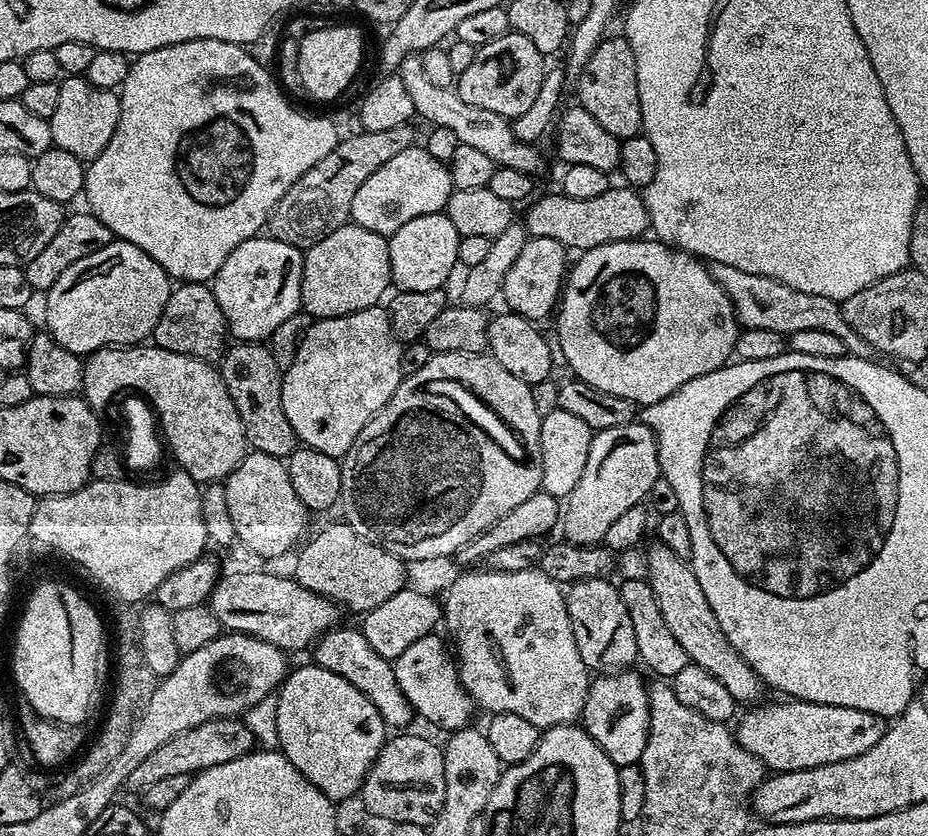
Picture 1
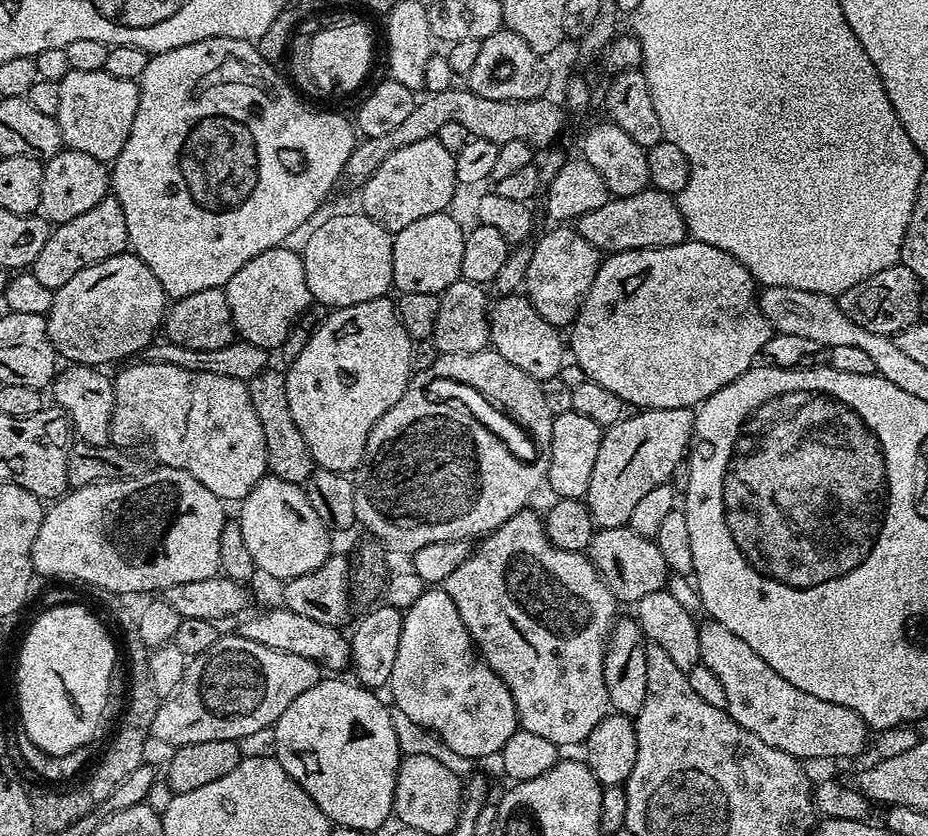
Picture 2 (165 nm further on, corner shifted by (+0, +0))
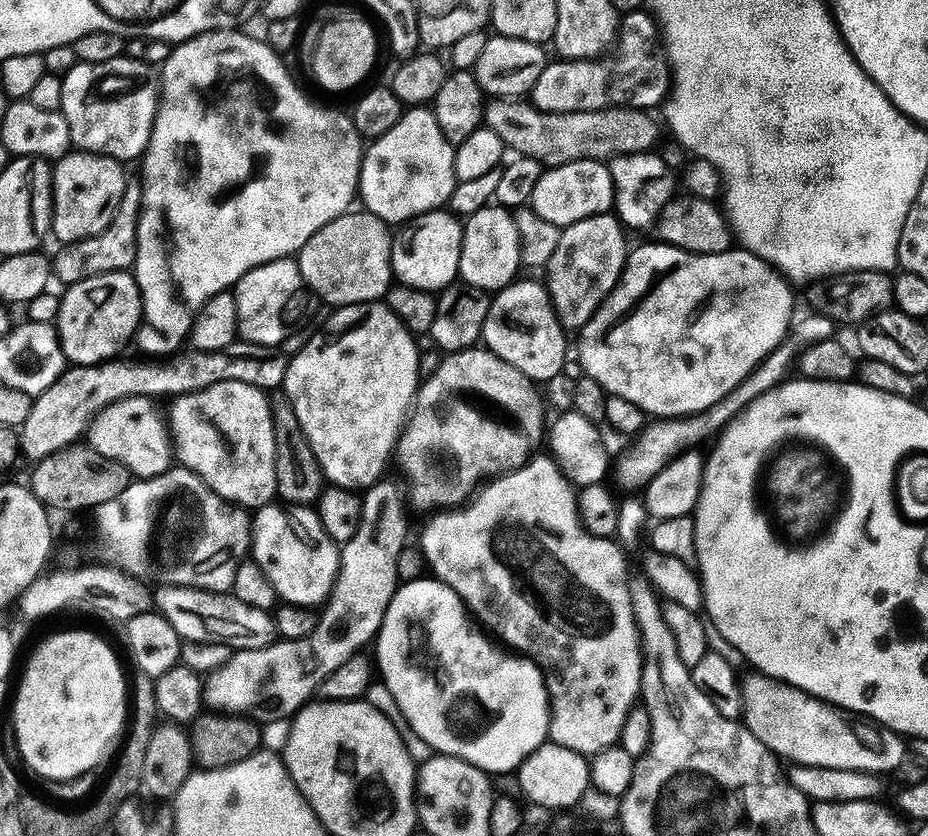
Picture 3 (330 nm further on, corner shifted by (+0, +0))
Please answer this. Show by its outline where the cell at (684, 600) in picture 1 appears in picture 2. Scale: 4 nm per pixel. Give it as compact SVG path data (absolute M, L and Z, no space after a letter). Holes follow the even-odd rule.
M708 618L699 625L698 650L700 663L722 682L726 689L726 711L746 730L750 730L766 746L782 750L801 762L836 760L839 756L856 756L864 748L870 729L864 719L846 706L814 698L798 686L790 686L778 670L770 670L738 634L726 630L718 621Z

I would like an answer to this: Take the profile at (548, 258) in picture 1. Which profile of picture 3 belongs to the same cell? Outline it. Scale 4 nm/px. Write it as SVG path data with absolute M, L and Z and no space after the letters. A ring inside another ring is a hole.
M615 215L591 216L582 218L582 222L574 222L570 226L560 229L558 246L554 254L550 254L550 262L542 272L542 283L548 290L548 297L553 310L566 330L579 330L584 323L596 313L596 308L614 290L618 278L624 269L624 262L628 259L630 244L624 241L625 229Z

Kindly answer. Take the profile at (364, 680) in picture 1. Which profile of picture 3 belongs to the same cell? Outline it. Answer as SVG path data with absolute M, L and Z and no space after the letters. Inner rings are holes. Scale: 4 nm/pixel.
M164 586L154 600L155 607L174 626L181 641L218 642L233 650L264 648L277 639L276 621L269 610L246 606L228 592L205 592L203 588Z

